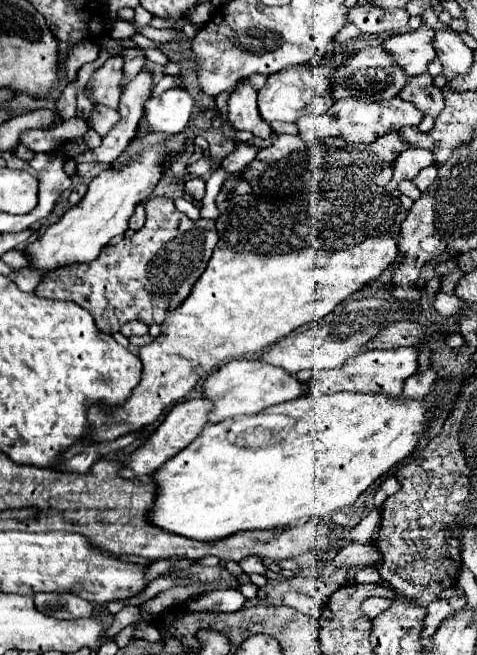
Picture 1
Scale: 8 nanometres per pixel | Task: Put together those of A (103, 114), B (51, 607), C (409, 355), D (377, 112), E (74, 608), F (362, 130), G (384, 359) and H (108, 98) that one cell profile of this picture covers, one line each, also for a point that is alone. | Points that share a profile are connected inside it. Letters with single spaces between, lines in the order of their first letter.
A
B E
C G
D F
H

